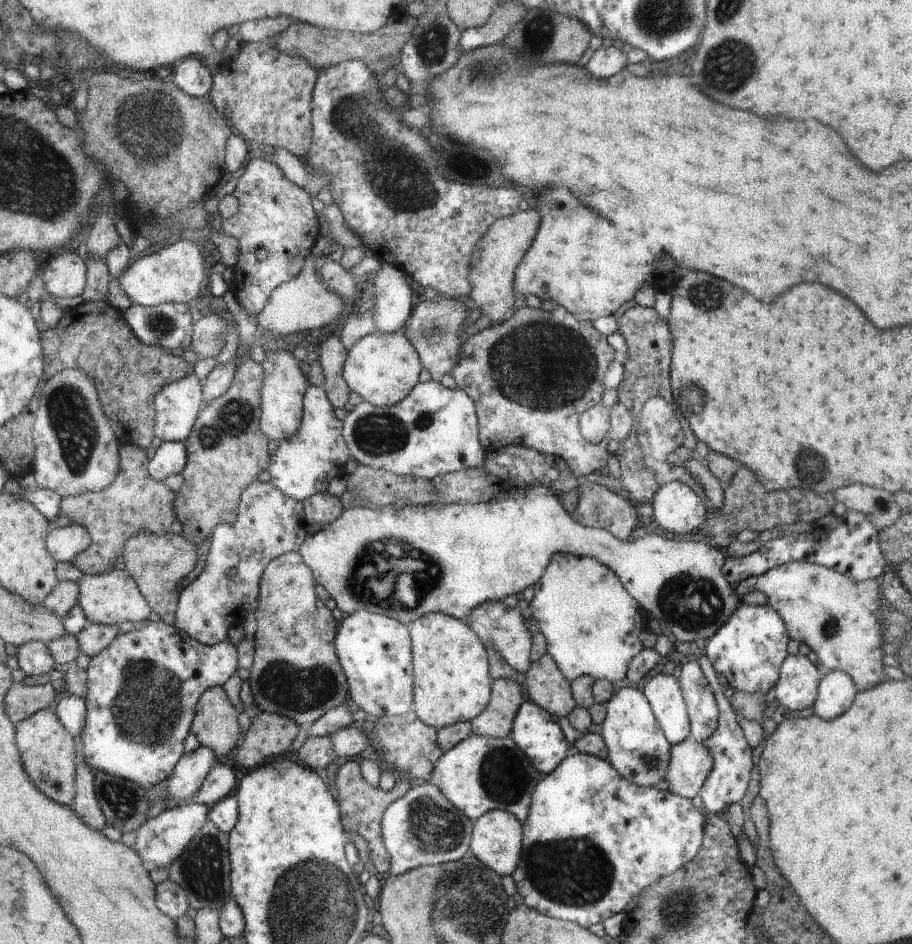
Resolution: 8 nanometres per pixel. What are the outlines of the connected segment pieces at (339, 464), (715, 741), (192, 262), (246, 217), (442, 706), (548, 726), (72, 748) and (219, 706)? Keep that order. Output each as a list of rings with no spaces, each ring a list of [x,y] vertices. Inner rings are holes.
[[[322,387],[308,388],[300,428],[287,442],[277,444],[268,467],[270,483],[294,500],[305,501],[316,493],[326,492],[330,481],[345,473],[346,462],[352,457],[342,440],[342,422],[334,416],[326,393]]]
[[[703,655],[698,660],[704,676],[710,682],[711,688],[714,690],[715,699],[719,708],[719,717],[716,730],[712,733],[710,739],[706,739],[703,744],[708,748],[714,762],[710,774],[707,776],[706,782],[703,784],[702,790],[699,792],[700,800],[708,812],[722,812],[731,804],[739,803],[744,794],[748,782],[750,782],[750,772],[754,765],[752,764],[752,748],[747,743],[744,733],[738,724],[735,710],[731,702],[724,697],[725,688],[718,683],[716,669],[712,666],[710,659]]]
[[[182,239],[138,259],[120,277],[123,290],[136,305],[157,307],[164,303],[188,303],[207,293],[208,274],[202,242]]]
[[[272,156],[251,159],[234,194],[240,199],[239,213],[224,219],[222,224],[222,231],[240,239],[240,260],[234,268],[230,289],[243,310],[249,315],[258,315],[267,307],[276,287],[288,284],[299,274],[304,260],[310,256],[321,236],[320,216],[312,204],[316,196],[284,176]],[[260,248],[266,250],[266,258],[262,260]]]
[[[428,613],[408,628],[411,644],[416,644],[416,716],[434,728],[476,718],[488,704],[492,680],[485,646],[471,625],[444,613]]]
[[[525,700],[523,706],[520,707],[519,714],[516,715],[514,722],[514,730],[512,730],[510,736],[527,753],[535,769],[542,776],[550,775],[563,762],[563,759],[566,759],[568,744],[564,740],[564,734],[562,734],[560,726],[552,720],[552,716],[548,714],[547,709],[540,708],[540,705],[531,700]]]
[[[57,705],[38,711],[20,723],[20,750],[24,752],[24,764],[28,764],[28,774],[48,796],[54,800],[68,804],[74,802],[78,795],[75,736],[59,717]]]
[[[225,687],[209,688],[199,702],[193,732],[200,737],[204,746],[213,748],[217,756],[230,754],[234,748],[240,745],[240,709],[231,701]]]

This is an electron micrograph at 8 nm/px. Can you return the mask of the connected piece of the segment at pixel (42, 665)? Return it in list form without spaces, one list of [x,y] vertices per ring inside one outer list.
[[[31,641],[23,644],[17,654],[22,670],[28,675],[48,674],[58,664],[49,644],[40,641]]]

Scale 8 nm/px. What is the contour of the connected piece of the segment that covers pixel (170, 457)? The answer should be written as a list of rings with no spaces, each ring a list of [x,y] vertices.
[[[164,441],[150,461],[151,475],[156,480],[164,481],[172,474],[182,474],[188,466],[189,458],[186,442]]]

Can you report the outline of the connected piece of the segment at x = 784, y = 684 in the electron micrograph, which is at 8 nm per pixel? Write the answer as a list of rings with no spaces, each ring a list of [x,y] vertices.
[[[799,653],[788,656],[780,680],[774,687],[779,704],[788,710],[802,712],[816,702],[820,674],[817,666]]]

